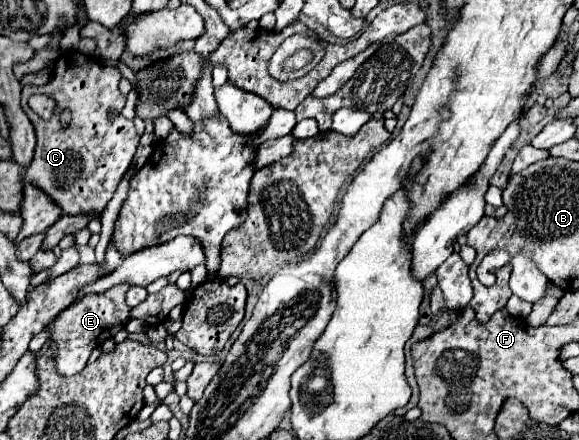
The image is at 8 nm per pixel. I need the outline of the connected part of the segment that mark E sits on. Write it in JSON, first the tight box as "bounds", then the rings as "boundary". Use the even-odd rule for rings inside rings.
{"bounds":[49,285,131,377],"boundary":[[[117,285],[107,293],[83,297],[81,301],[65,309],[61,315],[57,315],[57,319],[49,325],[51,341],[57,347],[55,367],[61,375],[69,377],[73,373],[79,373],[87,365],[91,351],[99,347],[105,339],[115,337],[115,333],[127,325],[127,321],[131,319],[129,317],[131,307],[125,303],[125,293],[127,293],[127,285]]]}

